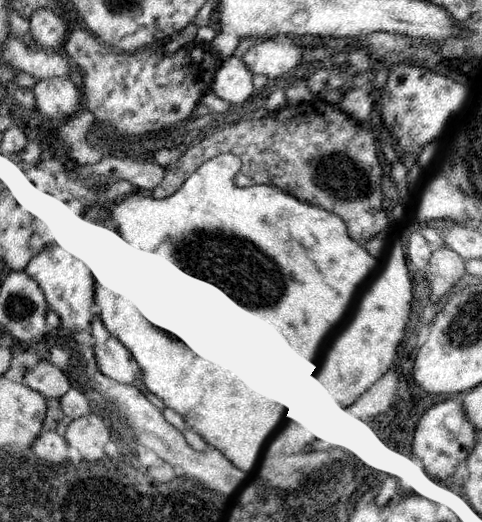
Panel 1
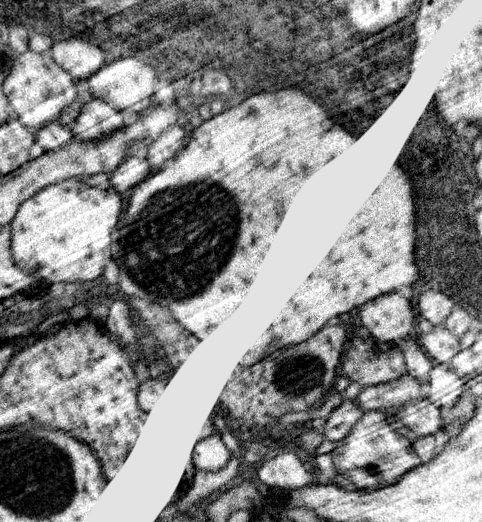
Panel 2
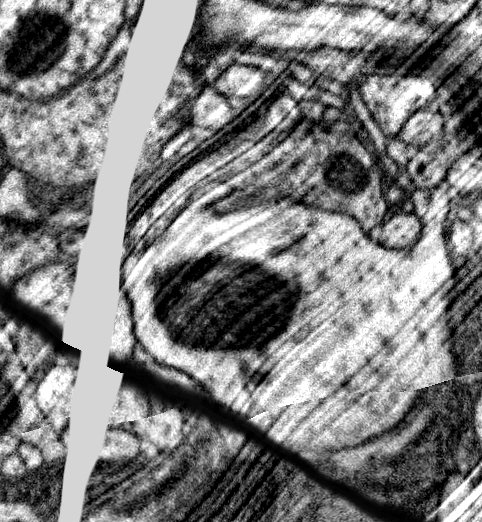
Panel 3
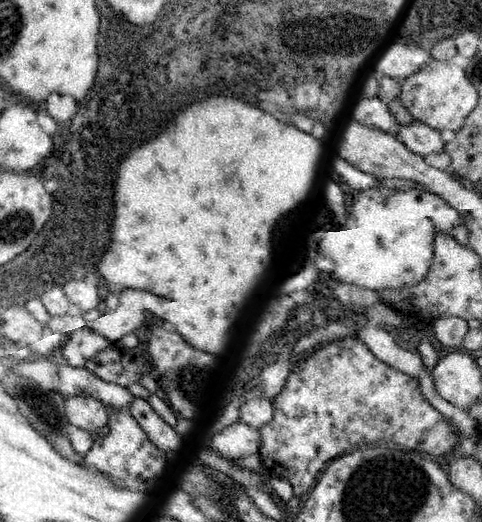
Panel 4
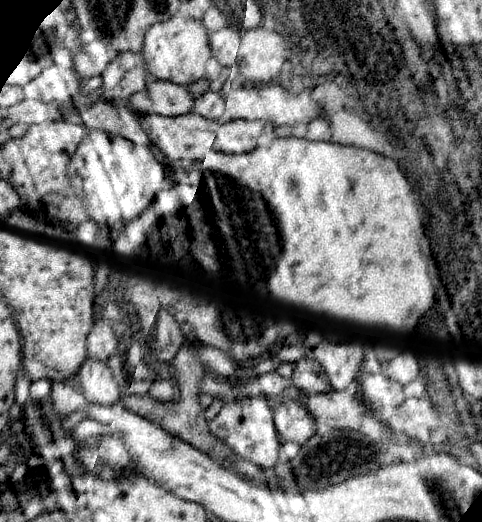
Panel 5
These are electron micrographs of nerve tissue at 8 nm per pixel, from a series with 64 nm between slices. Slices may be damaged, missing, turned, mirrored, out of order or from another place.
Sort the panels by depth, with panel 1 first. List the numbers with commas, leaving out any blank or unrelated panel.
1, 3, 5, 4, 2

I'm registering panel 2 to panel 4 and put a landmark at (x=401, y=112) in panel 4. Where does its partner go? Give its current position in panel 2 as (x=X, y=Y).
(x=76, y=105)

